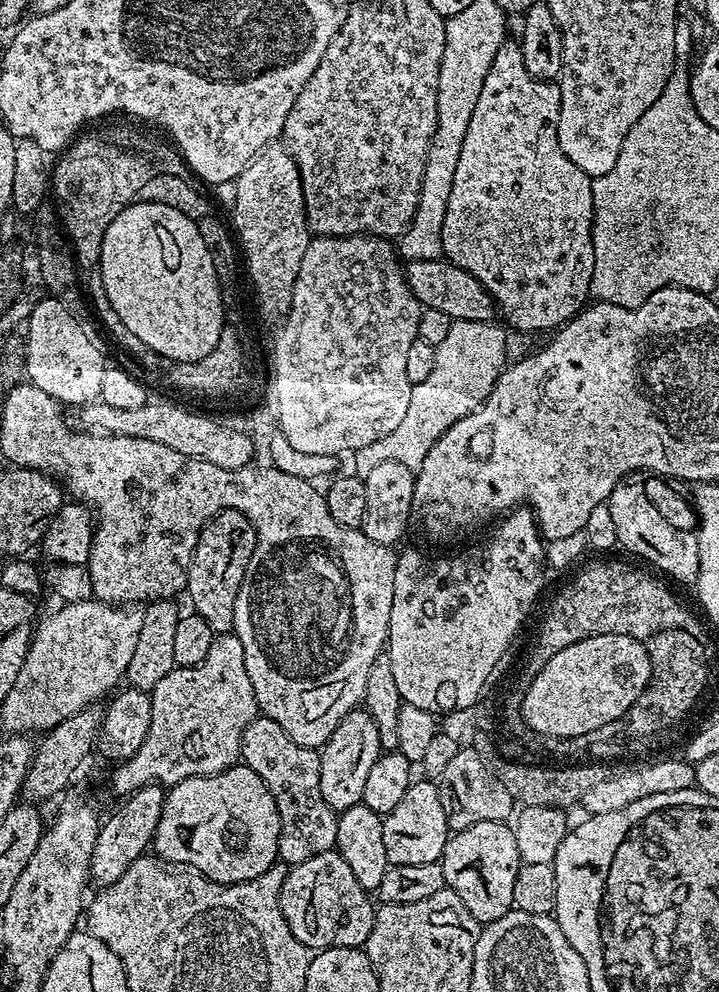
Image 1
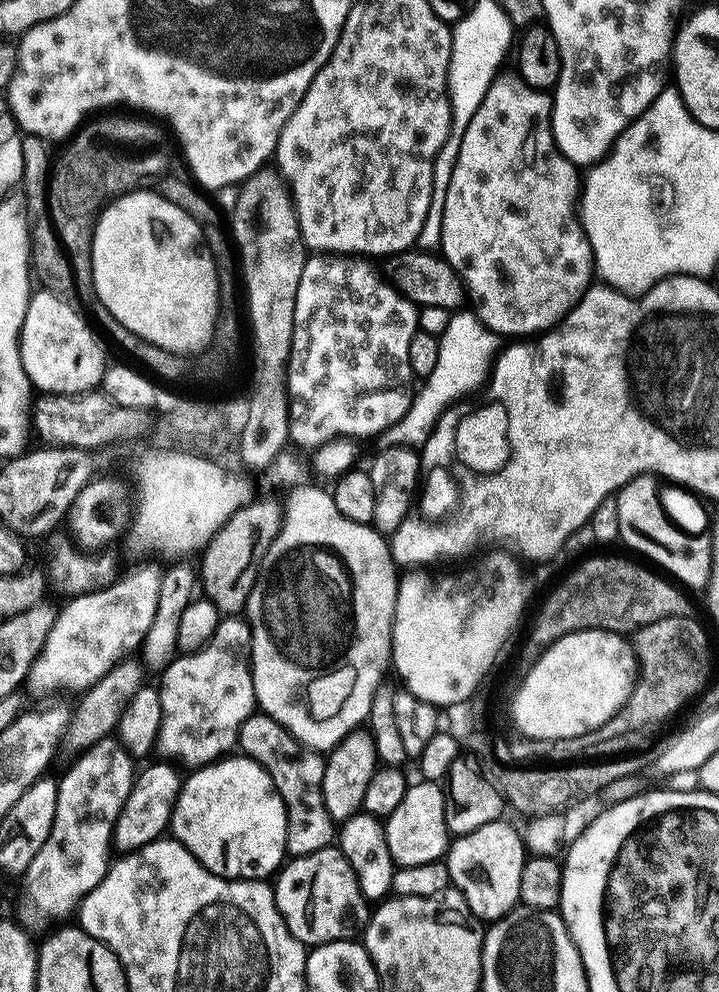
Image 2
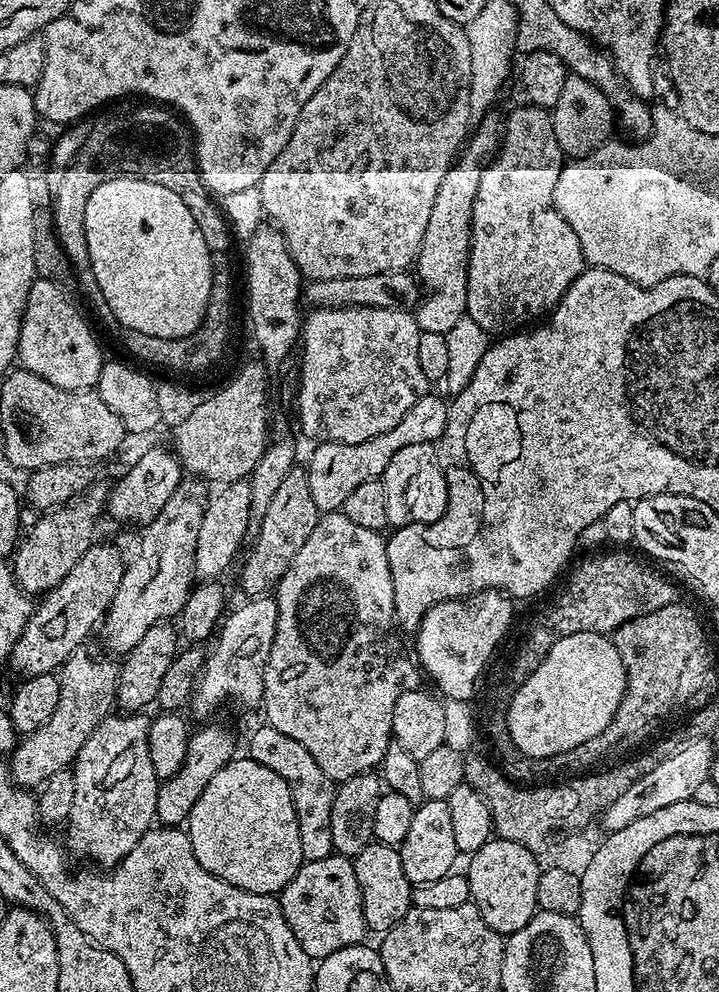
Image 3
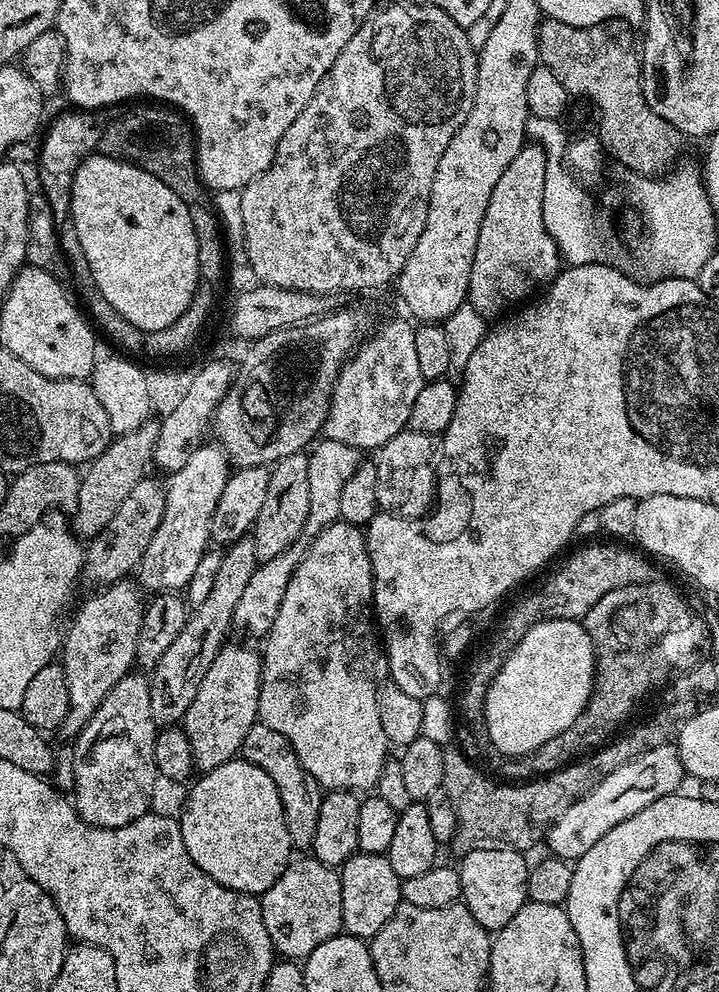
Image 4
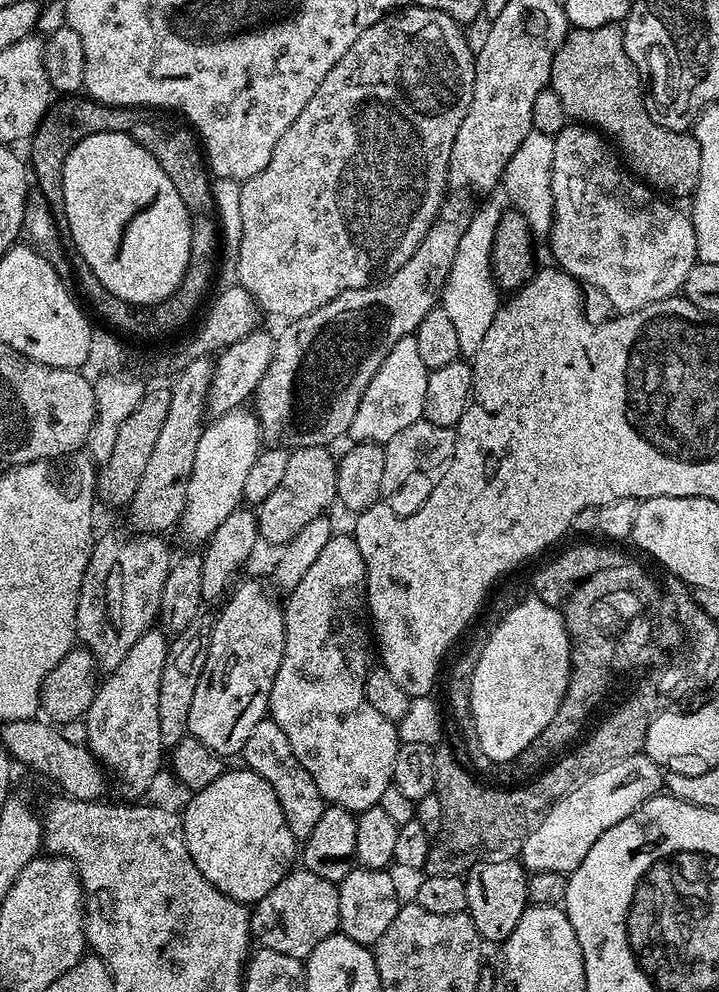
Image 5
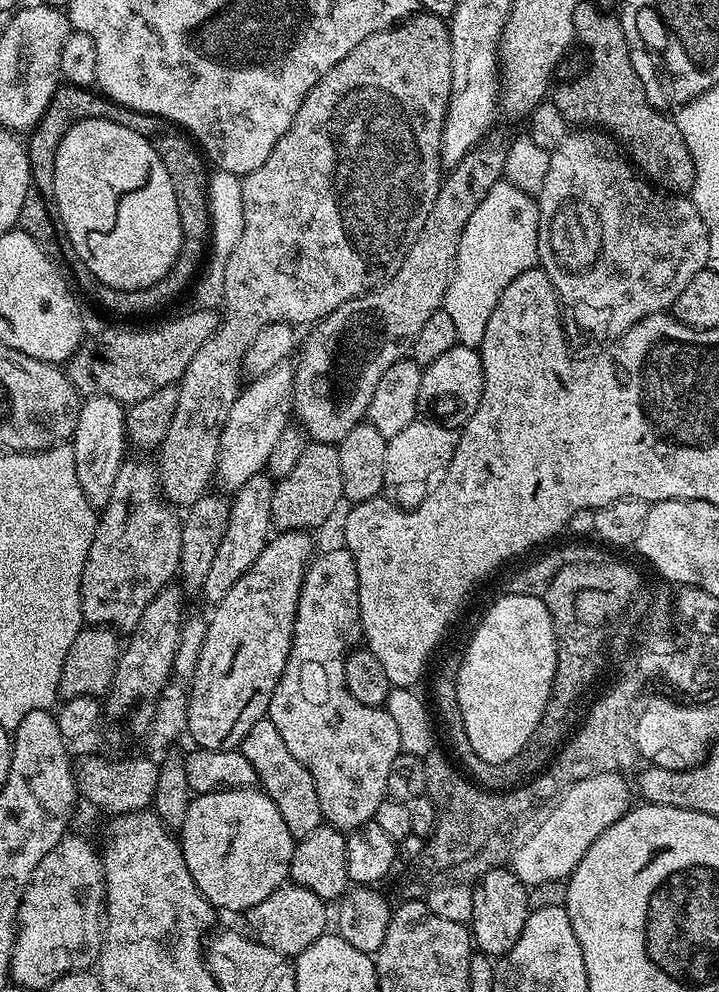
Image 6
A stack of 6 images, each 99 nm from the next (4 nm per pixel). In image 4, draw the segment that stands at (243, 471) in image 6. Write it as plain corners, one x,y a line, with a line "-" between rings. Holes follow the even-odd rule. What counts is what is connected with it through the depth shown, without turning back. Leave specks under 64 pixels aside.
209,442
196,448
182,469
170,477
166,486
162,522
150,538
138,565
139,585
152,594
163,591
181,591
188,585
195,567
207,551
211,537
211,523
222,489
230,475
230,461
223,448

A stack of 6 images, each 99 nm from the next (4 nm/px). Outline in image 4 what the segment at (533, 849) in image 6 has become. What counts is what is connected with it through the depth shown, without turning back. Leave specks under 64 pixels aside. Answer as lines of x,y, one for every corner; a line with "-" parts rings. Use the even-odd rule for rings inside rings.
671,743
646,750
606,774
587,794
568,805
562,815
548,827
547,851
569,862
579,860
598,838
618,826
618,822
626,822
626,818
638,814
638,810
658,802
664,796
673,795
683,780
686,780
686,773
680,761
680,753

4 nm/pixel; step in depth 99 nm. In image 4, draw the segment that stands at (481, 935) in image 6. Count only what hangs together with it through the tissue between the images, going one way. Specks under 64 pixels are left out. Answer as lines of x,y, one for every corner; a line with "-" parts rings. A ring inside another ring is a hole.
489,846
475,848
472,852
463,853
462,862
459,861
462,890
460,895
463,903
467,904
470,914
489,933
499,932
518,910
522,910
528,899
528,870
529,861
524,861
525,853
515,848
503,846

